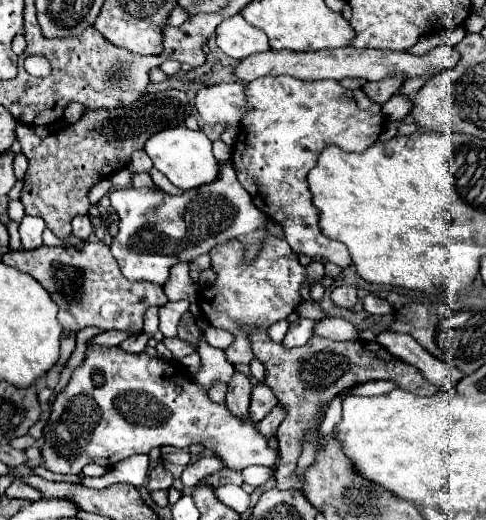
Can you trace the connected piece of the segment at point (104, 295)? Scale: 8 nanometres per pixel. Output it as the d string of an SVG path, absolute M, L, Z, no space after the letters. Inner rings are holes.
M87 243L83 251L75 247L39 247L31 251L31 261L25 261L25 273L33 275L53 295L59 305L59 321L65 331L81 331L83 327L95 325L101 331L141 331L143 315L153 305L165 305L167 295L161 285L149 281L127 281L117 269L117 261L105 243ZM53 275L55 277L49 277Z

